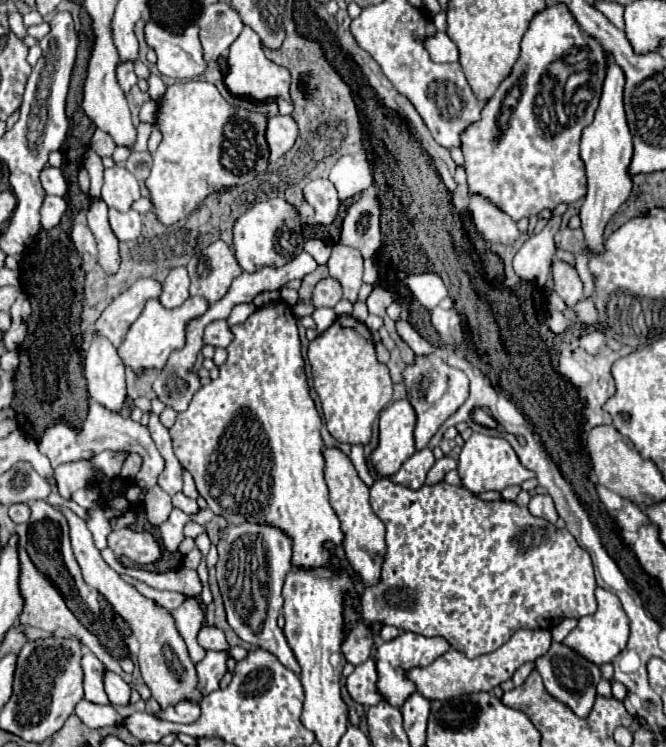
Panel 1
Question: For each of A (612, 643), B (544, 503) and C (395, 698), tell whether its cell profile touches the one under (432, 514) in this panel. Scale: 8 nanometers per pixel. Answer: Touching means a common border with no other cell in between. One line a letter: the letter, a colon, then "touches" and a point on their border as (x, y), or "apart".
A: touches (597, 605)
B: touches (539, 516)
C: touches (429, 636)

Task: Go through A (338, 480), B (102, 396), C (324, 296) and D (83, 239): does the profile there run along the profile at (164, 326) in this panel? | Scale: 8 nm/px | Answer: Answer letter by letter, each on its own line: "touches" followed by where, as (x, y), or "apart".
A: apart
B: touches (120, 357)
C: apart
D: apart

